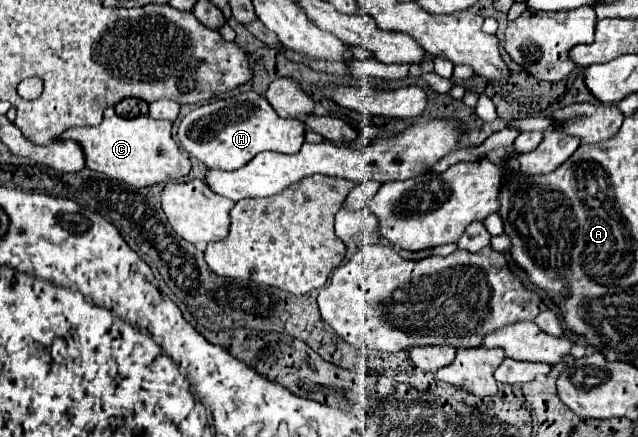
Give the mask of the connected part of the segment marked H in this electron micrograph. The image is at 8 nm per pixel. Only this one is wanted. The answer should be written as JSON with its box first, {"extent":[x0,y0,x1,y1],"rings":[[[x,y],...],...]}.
{"extent":[178,91,306,171],"rings":[[[244,91],[234,97],[204,103],[192,109],[180,123],[178,139],[182,147],[196,159],[200,159],[208,169],[234,171],[252,161],[262,151],[294,153],[304,145],[306,127],[298,119],[282,119],[276,115],[274,107],[266,103],[256,91]]]}

